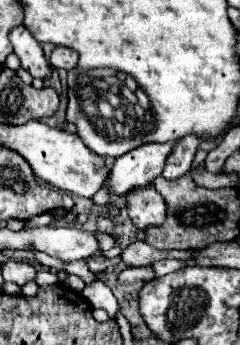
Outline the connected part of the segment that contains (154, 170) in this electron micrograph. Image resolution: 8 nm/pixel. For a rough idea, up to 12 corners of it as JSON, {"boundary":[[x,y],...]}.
{"boundary":[[149,143],[115,159],[111,195],[161,175],[173,143]]}

